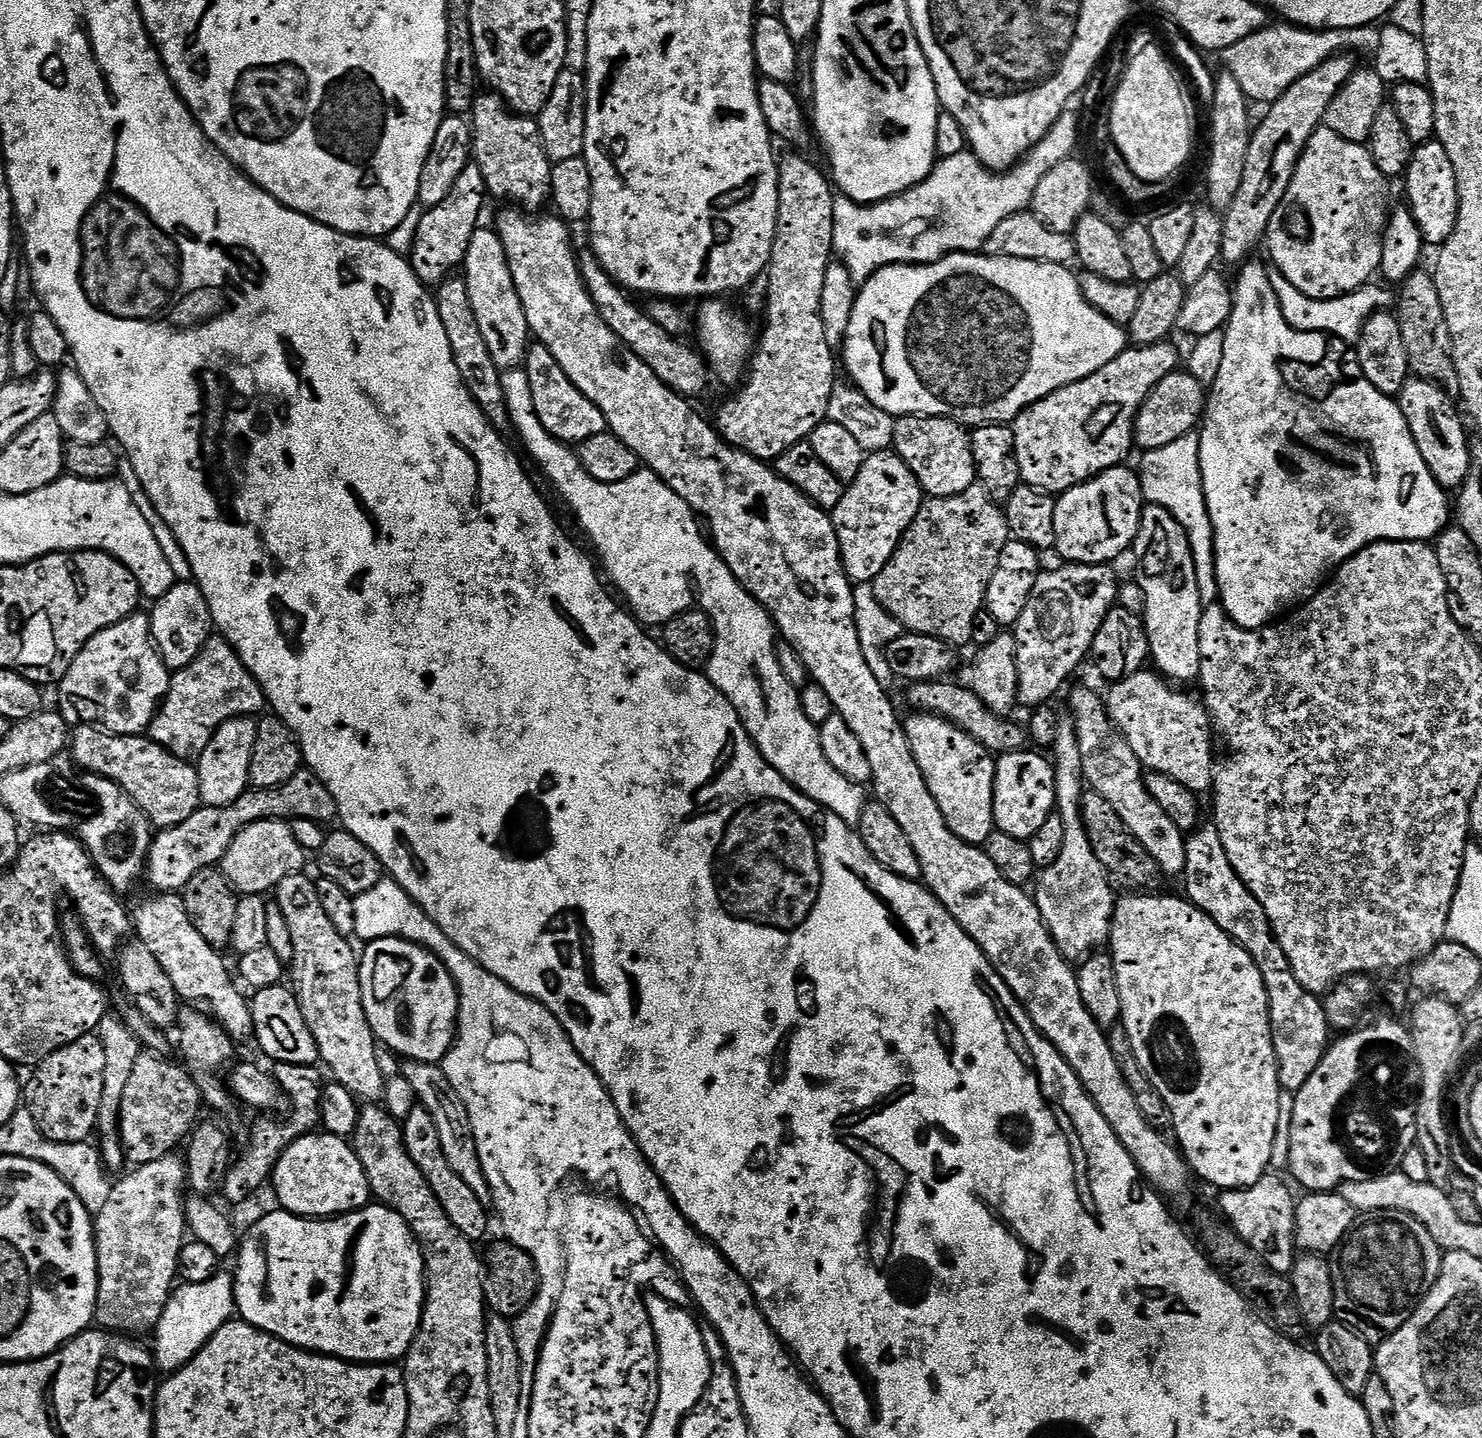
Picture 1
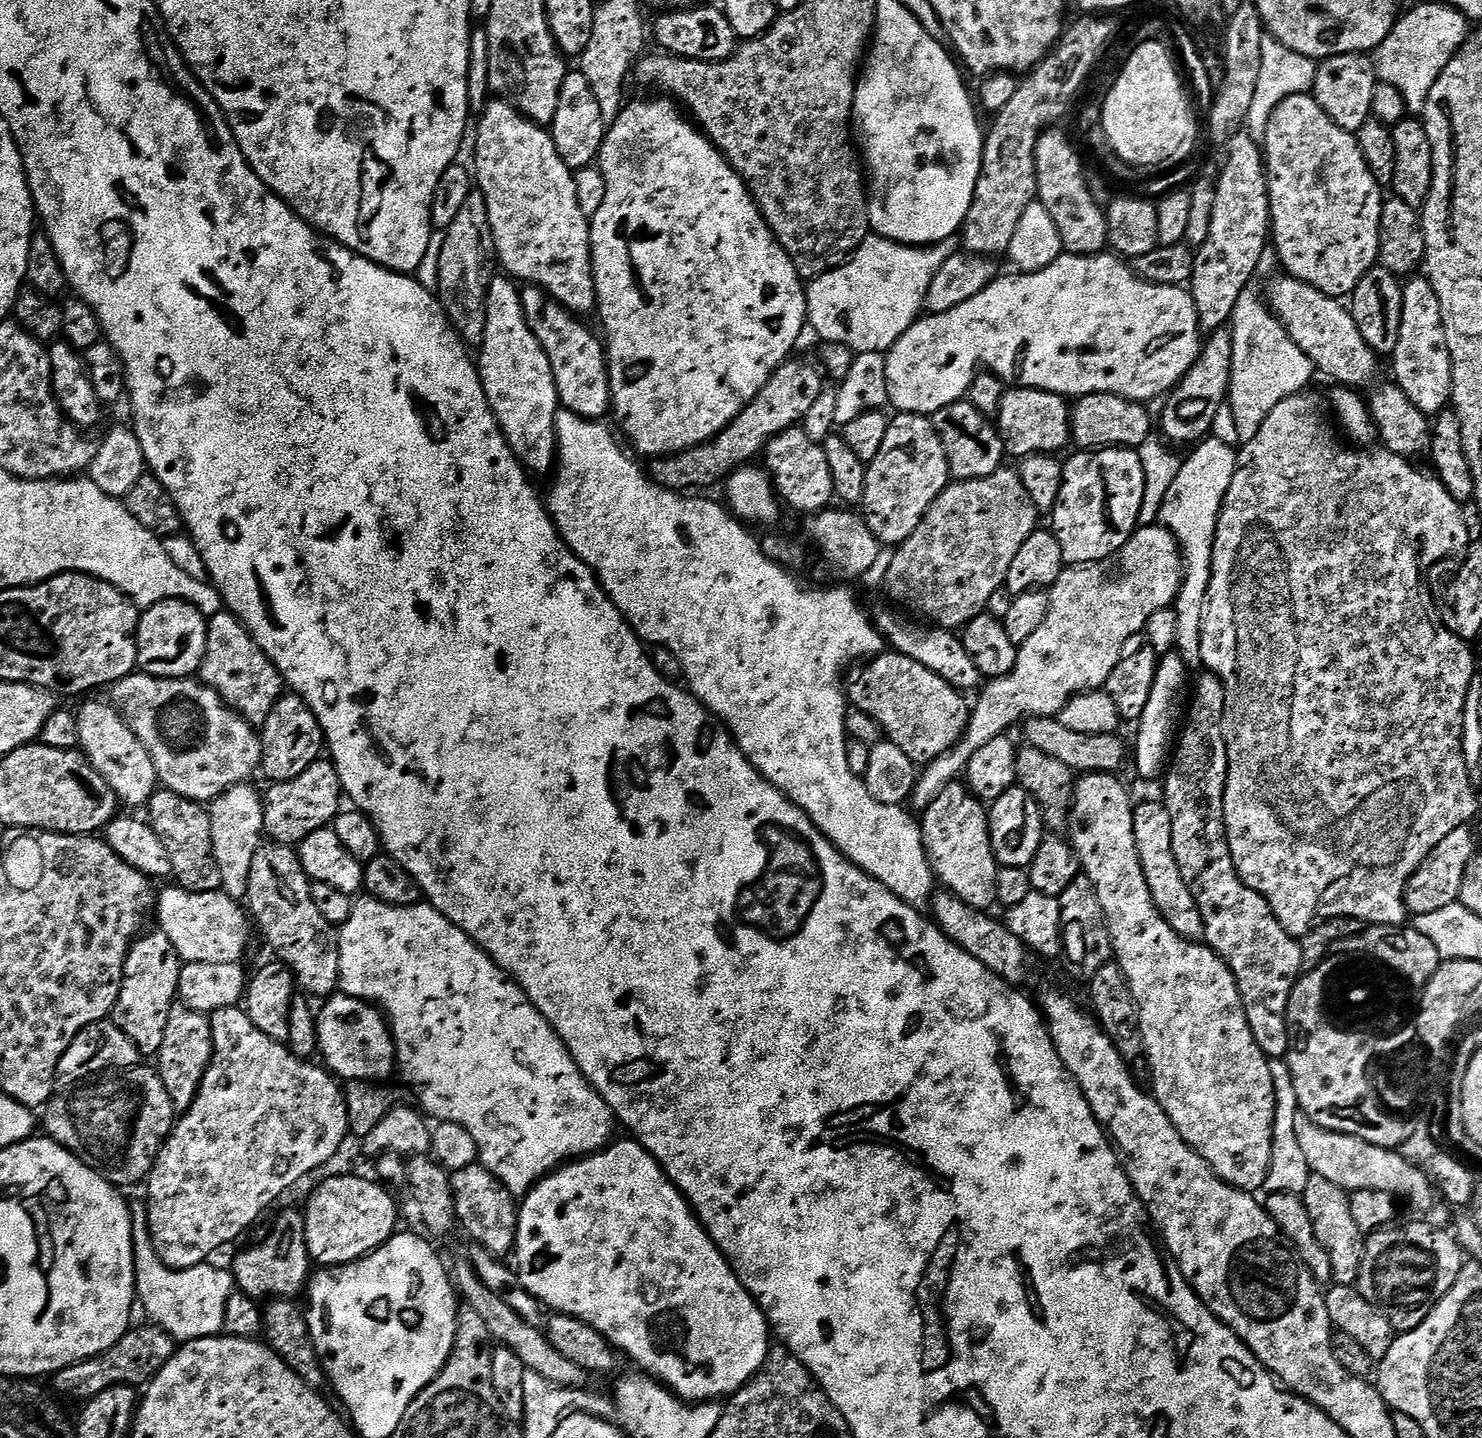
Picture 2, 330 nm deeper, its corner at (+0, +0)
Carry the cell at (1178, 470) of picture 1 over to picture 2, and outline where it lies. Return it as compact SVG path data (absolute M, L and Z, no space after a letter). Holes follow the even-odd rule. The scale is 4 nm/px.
M1205 438L1191 449L1188 457L1183 457L1177 476L1170 483L1165 500L1161 504L1159 523L1172 533L1180 547L1182 557L1182 583L1176 593L1174 611L1176 614L1176 642L1178 654L1185 665L1200 664L1200 627L1204 621L1204 595L1212 573L1212 542L1216 535L1216 522L1220 506L1234 474L1236 473L1236 457L1233 445L1224 444L1215 438Z

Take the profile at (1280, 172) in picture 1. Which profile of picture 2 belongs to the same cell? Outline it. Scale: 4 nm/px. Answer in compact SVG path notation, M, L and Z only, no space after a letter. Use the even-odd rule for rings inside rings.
M1224 330L1213 331L1209 336L1212 337L1209 340L1207 337L1206 343L1200 349L1199 356L1196 357L1196 361L1190 366L1188 372L1176 383L1176 387L1167 393L1166 399L1163 401L1163 403L1165 402L1164 409L1161 410L1160 416L1158 412L1158 428L1164 431L1163 439L1169 445L1188 444L1187 446L1192 446L1205 439L1212 432L1212 423L1215 422L1218 410L1225 407L1228 382L1232 377L1232 337Z

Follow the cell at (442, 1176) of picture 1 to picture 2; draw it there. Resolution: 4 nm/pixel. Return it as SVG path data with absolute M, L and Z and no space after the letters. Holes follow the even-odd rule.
M479 1162L451 1173L452 1198L459 1227L473 1236L475 1243L490 1255L504 1258L516 1246L517 1201L504 1189L503 1184Z

